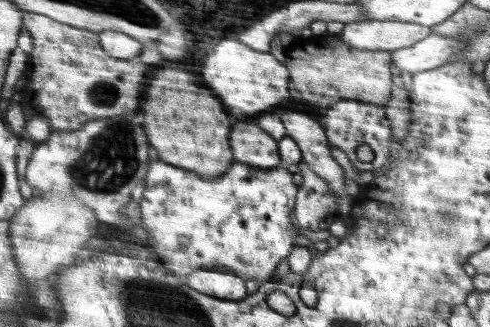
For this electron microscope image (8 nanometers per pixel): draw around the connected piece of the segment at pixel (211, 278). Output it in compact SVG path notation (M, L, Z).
M198 270L190 275L190 285L223 300L241 300L248 295L245 281L228 270Z

